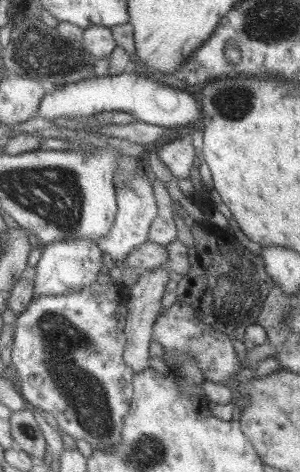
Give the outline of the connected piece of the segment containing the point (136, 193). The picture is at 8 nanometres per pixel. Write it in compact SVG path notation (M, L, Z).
M142 171L136 173L129 182L116 186L116 217L115 223L109 228L108 235L97 240L97 246L102 252L106 252L113 261L122 261L127 254L148 237L148 229L152 219L157 215L155 196L153 196L152 181Z

